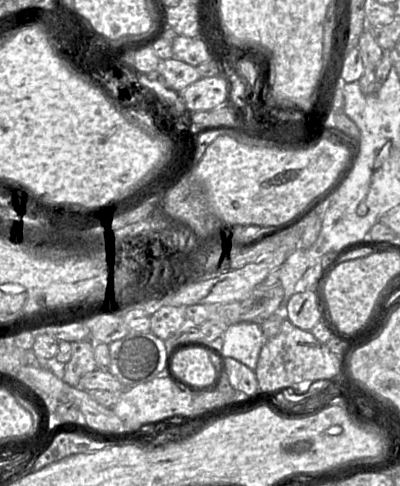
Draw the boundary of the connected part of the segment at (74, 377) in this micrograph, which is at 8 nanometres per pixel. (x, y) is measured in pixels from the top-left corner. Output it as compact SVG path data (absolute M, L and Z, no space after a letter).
M83 340L72 343L72 357L69 362L64 365L64 381L71 386L79 386L79 381L85 374L96 370L96 361L94 358L94 344L101 342L93 342Z

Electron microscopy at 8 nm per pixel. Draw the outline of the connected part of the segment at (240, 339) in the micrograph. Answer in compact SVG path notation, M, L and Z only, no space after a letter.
M238 323L227 327L220 351L224 358L231 357L255 371L260 351L267 339L261 324Z

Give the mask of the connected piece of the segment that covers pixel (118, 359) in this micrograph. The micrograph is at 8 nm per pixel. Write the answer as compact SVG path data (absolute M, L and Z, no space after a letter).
M130 332L108 345L111 357L109 373L124 385L124 389L146 383L168 373L171 346L166 347L165 341L151 332Z

